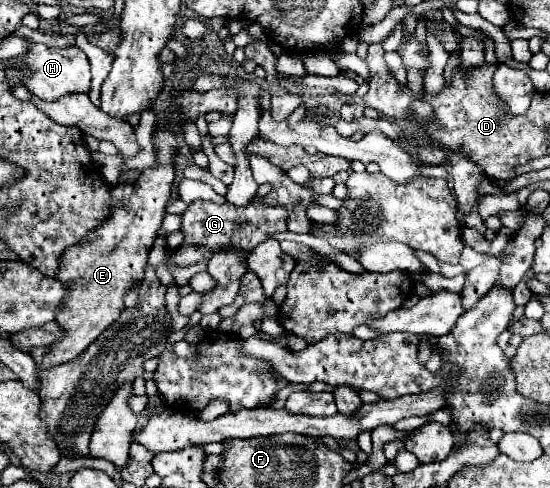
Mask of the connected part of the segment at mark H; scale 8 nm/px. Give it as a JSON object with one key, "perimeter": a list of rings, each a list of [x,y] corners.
{"perimeter":[[[30,40],[28,54],[24,58],[24,68],[30,70],[28,76],[22,76],[22,84],[28,88],[30,94],[36,94],[44,100],[56,100],[64,94],[72,92],[88,92],[90,90],[90,64],[86,54],[72,46],[72,48],[50,48],[46,44]]]}

